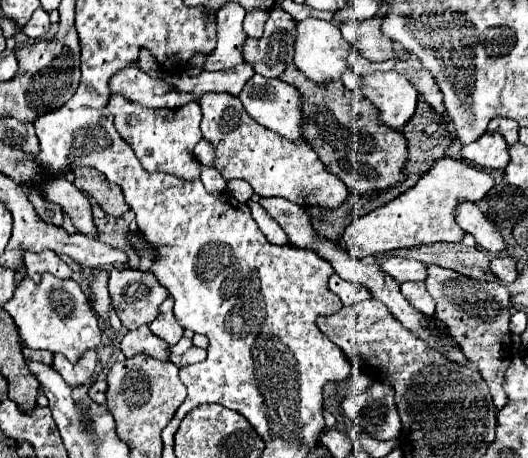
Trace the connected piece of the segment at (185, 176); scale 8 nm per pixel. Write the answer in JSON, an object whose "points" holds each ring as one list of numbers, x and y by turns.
{"points":[[112,96,106,110,114,116,114,128,132,146,136,158,148,172,168,172,186,182,200,178,202,164,194,156,194,146,202,138,200,132,200,106,198,102,188,102,182,108,144,108,132,104,120,96]]}

